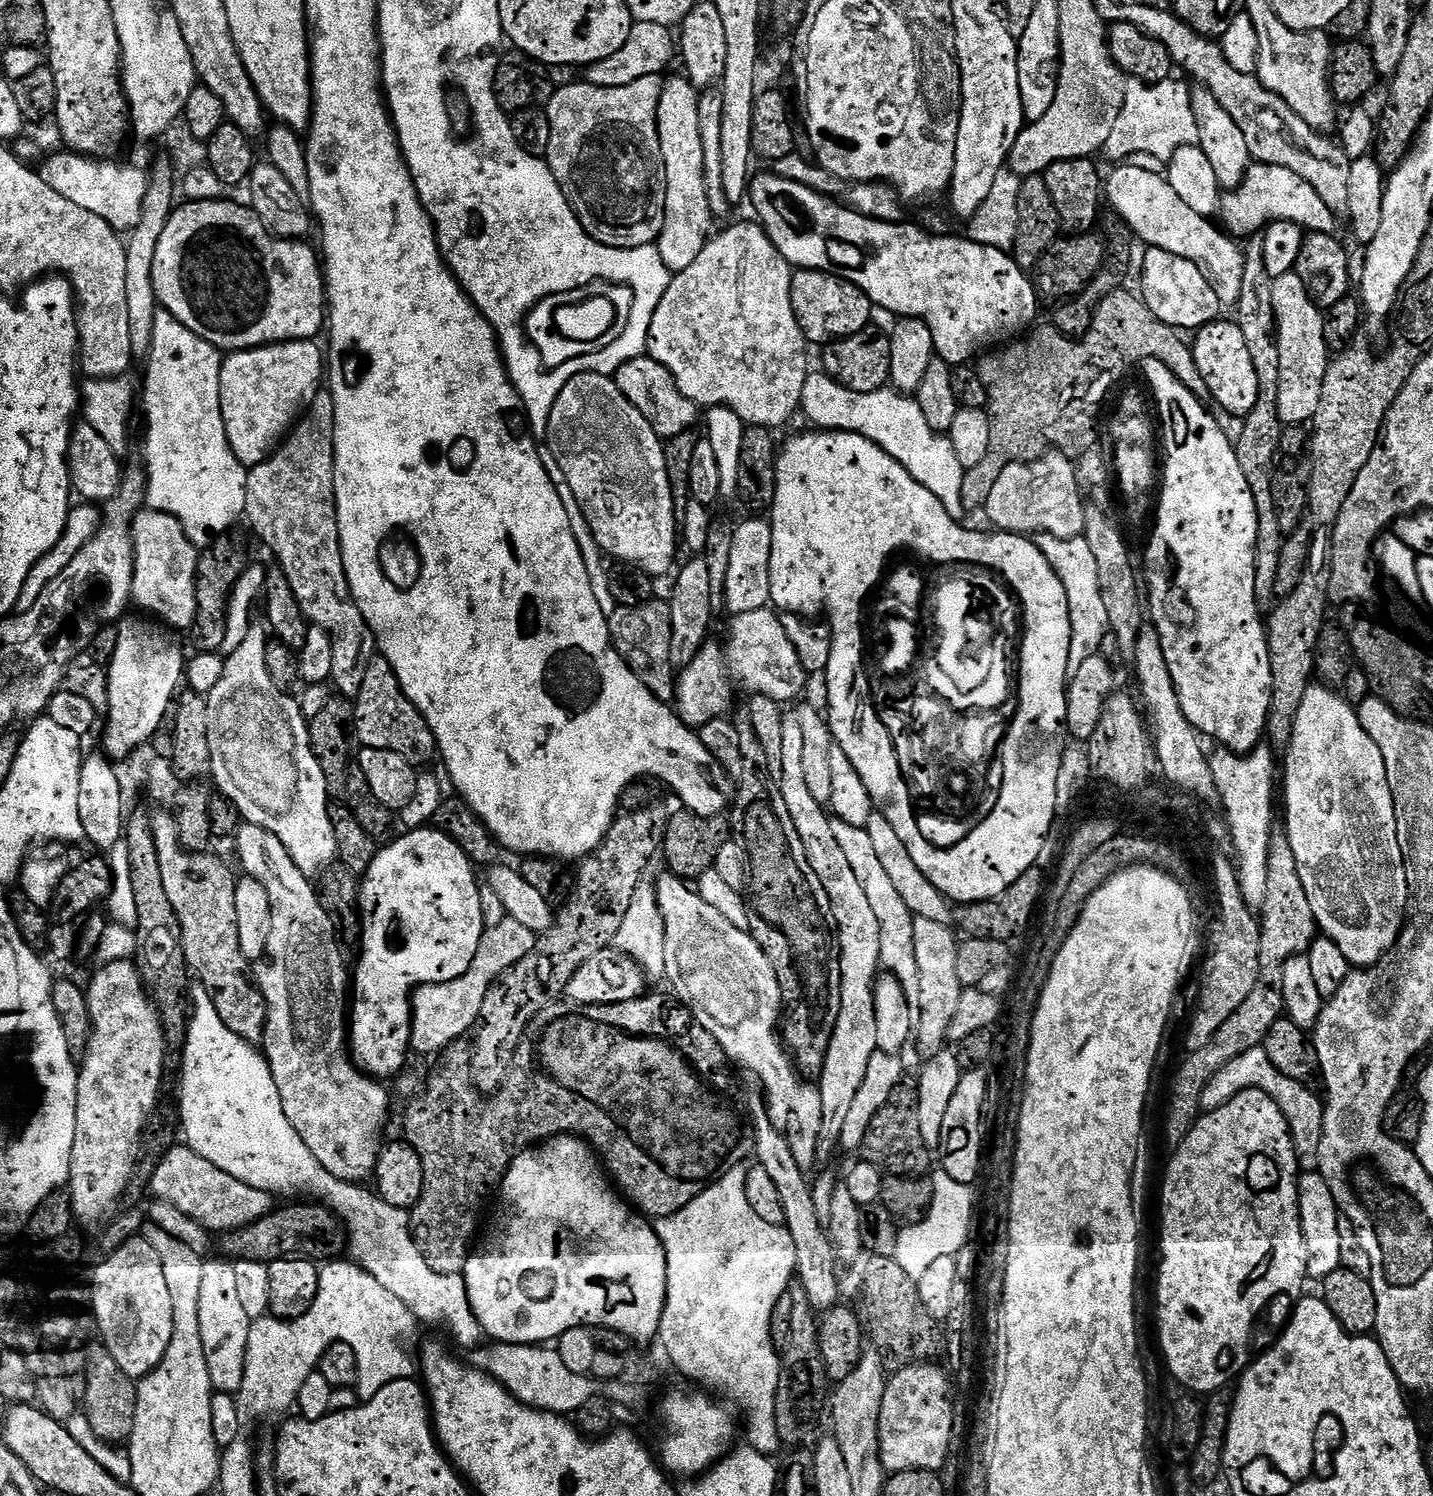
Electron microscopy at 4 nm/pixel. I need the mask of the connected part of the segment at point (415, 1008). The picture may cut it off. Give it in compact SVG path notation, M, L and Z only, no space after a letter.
M507 919L498 926L484 929L478 954L466 970L458 978L441 984L424 984L412 994L412 1047L413 1053L421 1052L424 1056L443 1053L454 1041L467 1037L475 1029L480 1019L482 1002L486 1002L486 994L492 989L492 983L506 970L510 970L530 950L534 950L537 933L526 930L519 922Z

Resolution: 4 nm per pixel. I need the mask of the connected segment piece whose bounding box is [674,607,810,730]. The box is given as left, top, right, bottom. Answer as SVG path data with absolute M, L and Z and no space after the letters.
M771 607L750 610L750 614L732 616L729 621L728 640L724 646L710 640L677 677L674 711L693 730L729 715L734 686L742 687L749 695L774 698L787 704L805 690L810 680L810 674L799 661L798 652L791 645L780 616Z

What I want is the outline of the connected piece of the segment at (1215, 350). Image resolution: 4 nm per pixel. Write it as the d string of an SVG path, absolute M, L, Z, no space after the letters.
M1219 318L1199 329L1195 333L1196 340L1191 341L1194 362L1198 362L1198 374L1208 387L1209 397L1217 400L1226 411L1232 416L1243 418L1254 410L1254 402L1258 402L1258 373L1254 370L1254 358L1250 358L1250 349L1246 347L1246 338L1242 335L1242 330L1231 319Z

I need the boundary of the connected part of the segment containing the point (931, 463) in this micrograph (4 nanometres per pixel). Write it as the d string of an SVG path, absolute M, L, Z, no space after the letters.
M817 370L808 375L806 386L802 386L800 408L802 416L804 412L805 418L812 423L809 425L817 429L853 432L870 438L870 442L886 450L890 458L897 460L918 483L926 486L926 490L930 490L930 494L934 494L942 502L942 506L946 506L946 514L950 514L957 522L965 519L962 478L966 469L962 462L958 462L958 454L954 454L951 439L930 430L922 410L911 395L901 394L888 386L877 392L846 390L846 386Z

